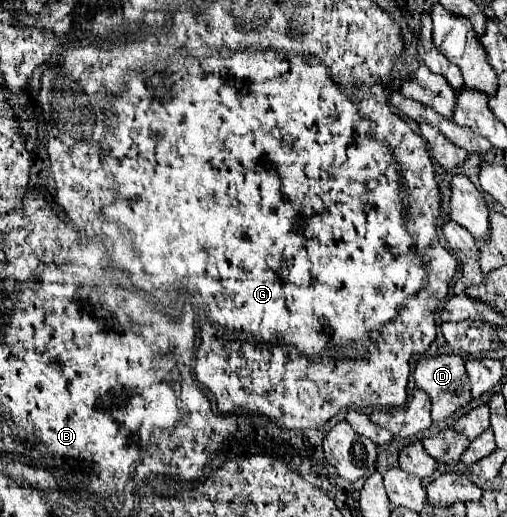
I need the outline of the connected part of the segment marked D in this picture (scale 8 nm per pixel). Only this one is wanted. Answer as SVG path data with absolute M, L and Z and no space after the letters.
M455 354L447 356L429 356L429 358L419 358L415 362L413 378L415 384L425 390L431 398L431 418L433 422L445 420L449 414L453 414L457 408L465 406L471 400L471 388L467 386L467 374L463 374L463 364L465 360Z

